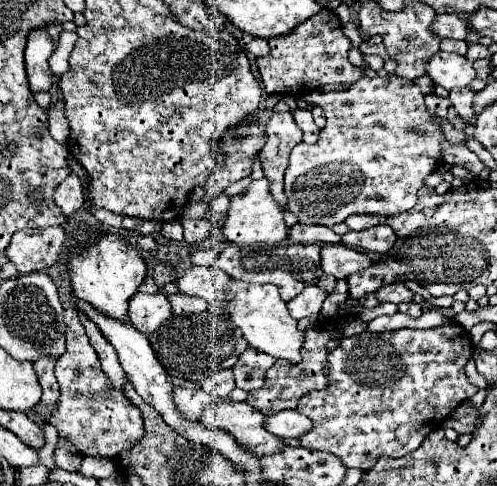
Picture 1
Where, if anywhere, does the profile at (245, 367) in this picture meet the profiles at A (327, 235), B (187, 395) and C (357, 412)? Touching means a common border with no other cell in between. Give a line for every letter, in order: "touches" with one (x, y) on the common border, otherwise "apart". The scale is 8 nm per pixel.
A: apart
B: apart
C: apart

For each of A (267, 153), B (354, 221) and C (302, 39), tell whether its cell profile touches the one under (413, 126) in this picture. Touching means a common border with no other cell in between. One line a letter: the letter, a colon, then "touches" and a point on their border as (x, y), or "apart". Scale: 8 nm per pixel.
A: touches (284, 175)
B: touches (363, 213)
C: touches (312, 90)

